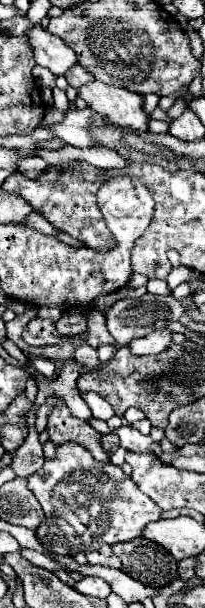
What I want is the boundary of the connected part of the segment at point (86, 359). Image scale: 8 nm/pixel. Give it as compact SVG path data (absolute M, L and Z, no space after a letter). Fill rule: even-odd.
M77 343L75 359L77 359L79 365L83 365L87 369L93 369L93 367L101 365L101 361L97 359L97 351L91 345L87 345L87 343Z

